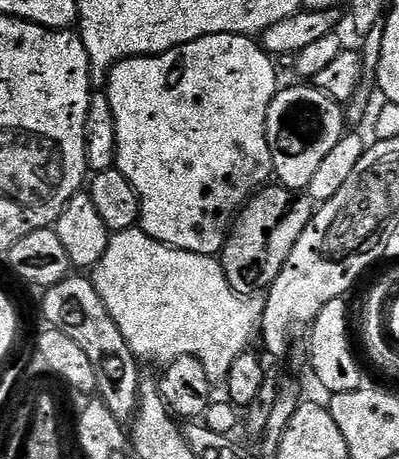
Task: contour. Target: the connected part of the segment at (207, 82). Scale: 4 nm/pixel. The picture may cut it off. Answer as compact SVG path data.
M221 33L201 37L197 41L189 41L160 55L142 55L126 59L111 68L105 79L105 84L107 83L105 94L113 109L113 121L117 125L117 153L115 154L117 169L131 182L133 189L139 195L138 226L146 235L189 253L215 257L222 252L227 244L227 236L233 226L233 220L251 196L256 194L273 175L271 150L267 144L267 114L277 90L275 63L276 60L268 55L252 36Z

